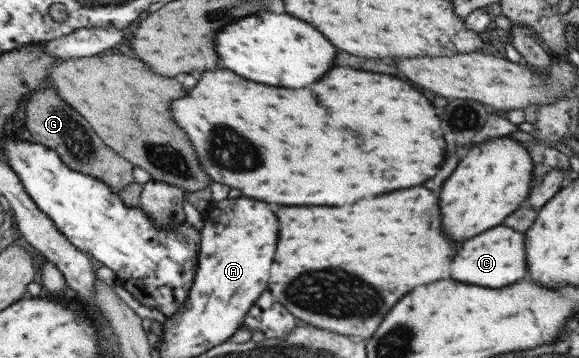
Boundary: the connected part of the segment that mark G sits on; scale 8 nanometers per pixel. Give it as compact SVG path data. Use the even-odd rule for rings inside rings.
M54 90L30 94L27 100L30 100L30 102L24 104L25 124L30 131L32 141L42 143L42 145L55 150L62 162L69 166L71 170L96 178L107 185L112 192L119 193L120 190L135 182L133 176L135 165L106 146L96 136L96 132L90 128L90 124L82 116L78 116L70 106L66 106L54 94Z

